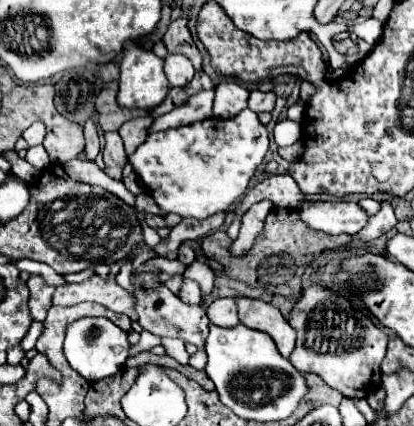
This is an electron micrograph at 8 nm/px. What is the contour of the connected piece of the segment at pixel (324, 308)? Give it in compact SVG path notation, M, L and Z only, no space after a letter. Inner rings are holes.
M313 285L303 291L301 301L293 305L287 321L297 331L297 345L289 361L301 373L319 375L329 387L351 399L367 397L381 387L379 365L385 357L387 335L367 315L355 311L347 299Z

